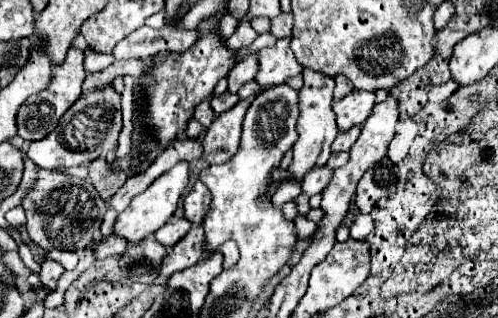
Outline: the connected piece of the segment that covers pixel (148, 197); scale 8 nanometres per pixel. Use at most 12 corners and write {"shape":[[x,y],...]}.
{"shape":[[187,163],[157,177],[113,225],[129,245],[161,229],[187,187]]}

